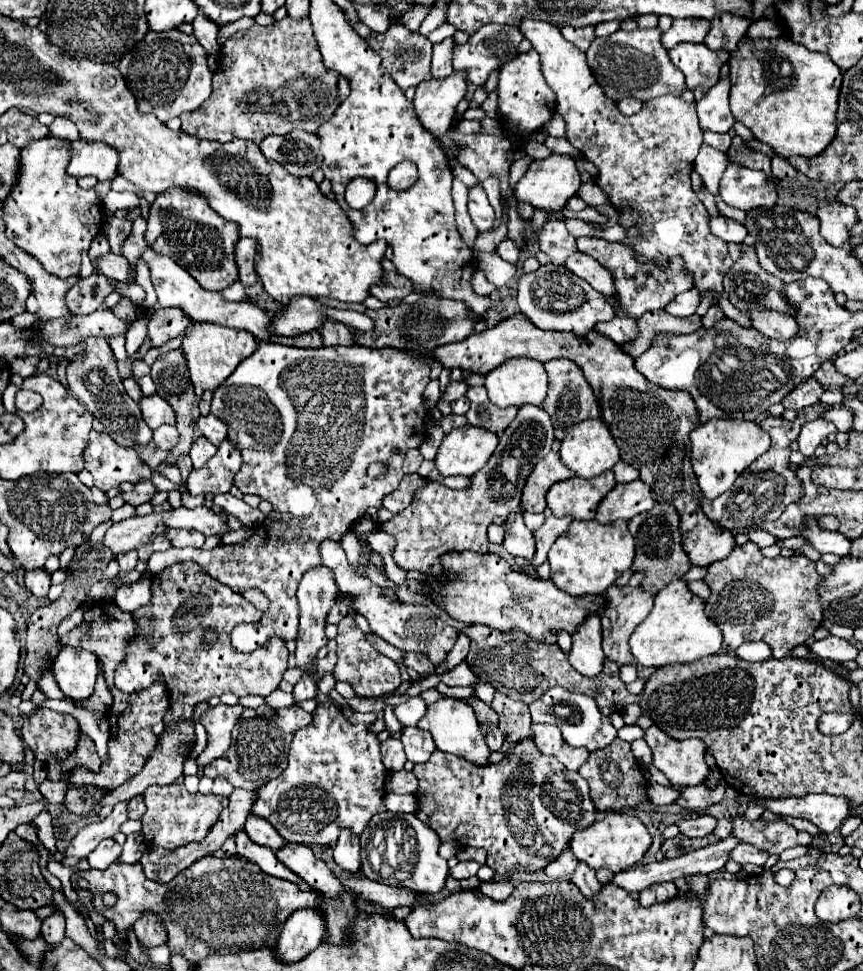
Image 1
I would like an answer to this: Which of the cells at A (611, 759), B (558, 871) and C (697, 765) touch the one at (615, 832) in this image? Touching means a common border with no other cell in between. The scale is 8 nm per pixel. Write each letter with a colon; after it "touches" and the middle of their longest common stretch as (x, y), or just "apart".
A: touches (617, 811)
B: touches (573, 854)
C: apart

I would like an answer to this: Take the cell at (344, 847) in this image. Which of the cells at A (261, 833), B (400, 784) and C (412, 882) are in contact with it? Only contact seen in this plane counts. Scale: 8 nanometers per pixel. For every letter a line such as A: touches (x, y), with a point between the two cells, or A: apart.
A: apart
B: apart
C: touches (359, 853)

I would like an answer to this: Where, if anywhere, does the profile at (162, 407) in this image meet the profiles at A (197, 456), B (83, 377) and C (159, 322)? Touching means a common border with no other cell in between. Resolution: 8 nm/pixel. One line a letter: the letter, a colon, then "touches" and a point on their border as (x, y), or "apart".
A: apart
B: touches (143, 418)
C: apart

